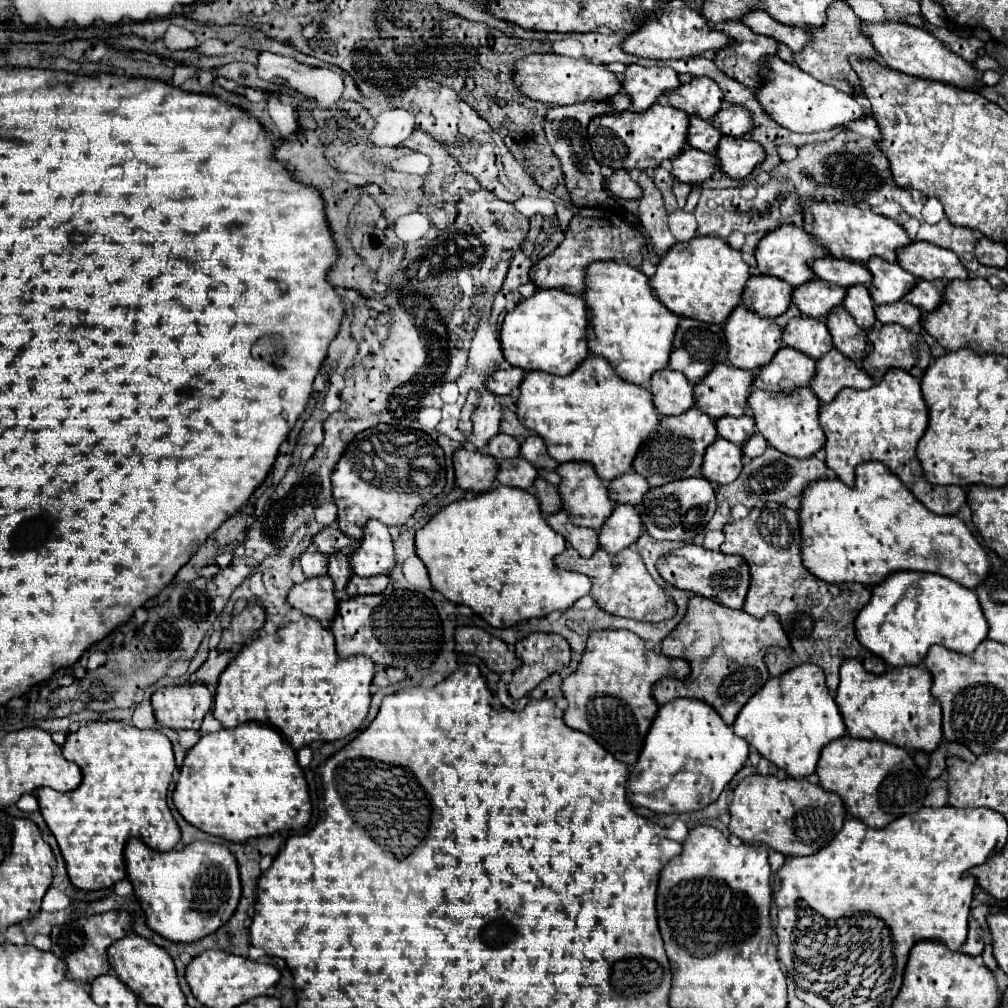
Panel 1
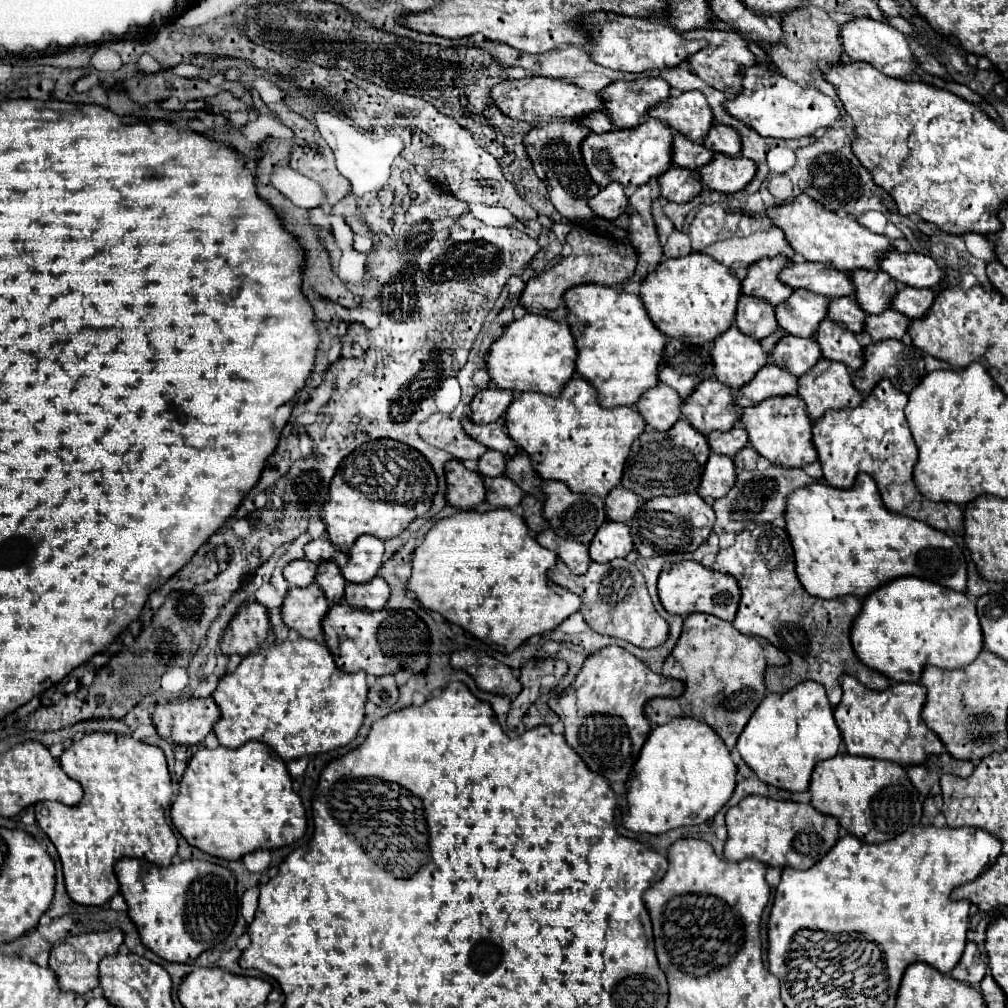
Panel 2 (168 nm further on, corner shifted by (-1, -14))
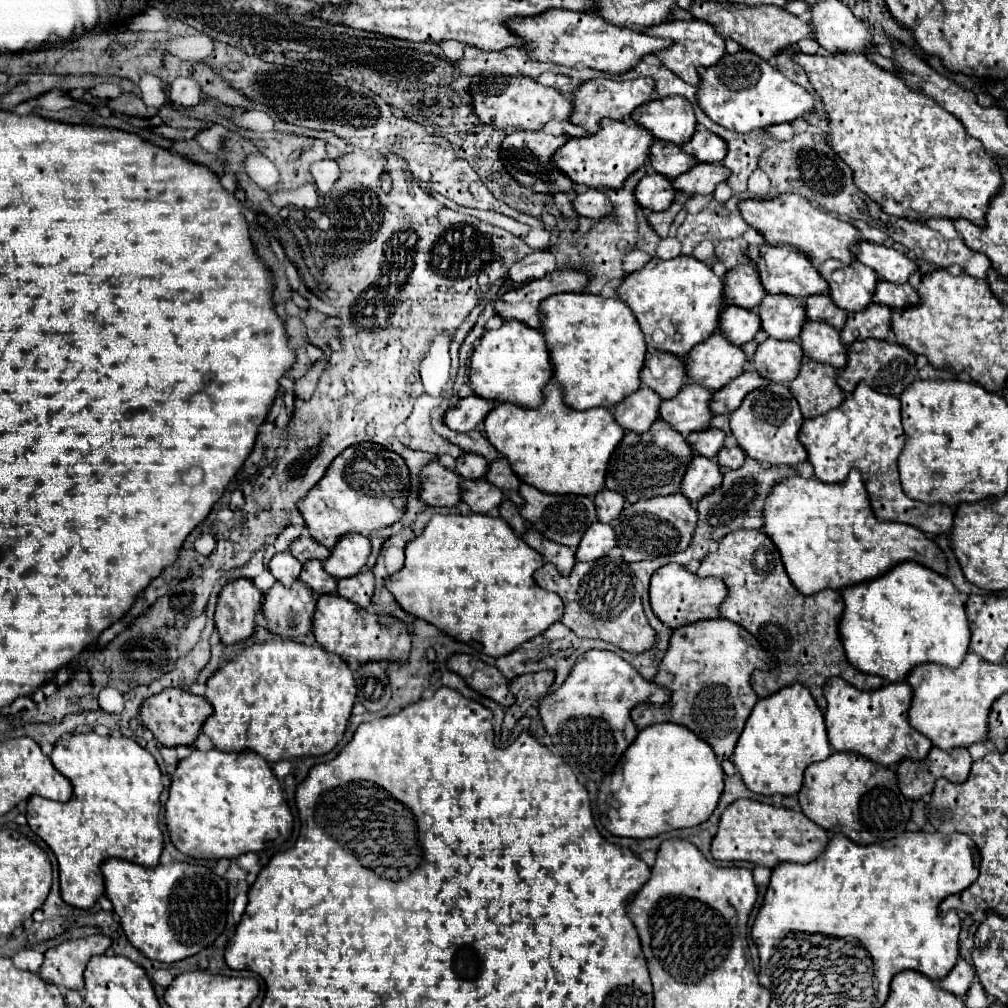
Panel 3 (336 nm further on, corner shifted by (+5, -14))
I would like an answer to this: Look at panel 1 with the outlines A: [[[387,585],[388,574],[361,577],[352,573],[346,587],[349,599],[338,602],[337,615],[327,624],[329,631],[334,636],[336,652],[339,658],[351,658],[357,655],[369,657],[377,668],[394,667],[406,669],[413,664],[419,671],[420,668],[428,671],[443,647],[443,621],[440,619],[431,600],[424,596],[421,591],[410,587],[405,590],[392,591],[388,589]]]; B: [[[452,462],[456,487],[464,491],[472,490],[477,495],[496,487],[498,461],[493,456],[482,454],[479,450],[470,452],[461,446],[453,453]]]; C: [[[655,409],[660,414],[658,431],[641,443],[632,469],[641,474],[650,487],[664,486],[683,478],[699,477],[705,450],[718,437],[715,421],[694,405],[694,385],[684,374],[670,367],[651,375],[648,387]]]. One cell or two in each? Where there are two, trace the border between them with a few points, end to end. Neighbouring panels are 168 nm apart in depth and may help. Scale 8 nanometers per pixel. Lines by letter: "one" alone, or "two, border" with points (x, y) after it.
A: two, border (388, 590), (386, 589), (378, 594), (359, 594), (349, 597)
B: one
C: two, border (694, 405), (677, 415), (660, 415)

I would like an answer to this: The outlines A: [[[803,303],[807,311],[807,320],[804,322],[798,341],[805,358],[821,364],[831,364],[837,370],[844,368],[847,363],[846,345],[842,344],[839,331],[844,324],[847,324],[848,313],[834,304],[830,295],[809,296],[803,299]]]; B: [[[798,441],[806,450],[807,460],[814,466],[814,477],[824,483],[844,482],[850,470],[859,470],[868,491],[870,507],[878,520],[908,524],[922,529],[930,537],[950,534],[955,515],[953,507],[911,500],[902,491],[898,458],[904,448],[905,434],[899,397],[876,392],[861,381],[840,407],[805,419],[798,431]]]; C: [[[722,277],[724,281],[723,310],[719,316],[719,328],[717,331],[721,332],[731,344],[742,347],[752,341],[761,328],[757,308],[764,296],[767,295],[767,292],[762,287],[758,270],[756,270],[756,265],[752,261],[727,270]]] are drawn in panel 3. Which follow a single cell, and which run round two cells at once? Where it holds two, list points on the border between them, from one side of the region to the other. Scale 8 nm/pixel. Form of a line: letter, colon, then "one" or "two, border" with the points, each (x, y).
A: two, border (807, 320), (824, 321), (838, 331)
B: one
C: two, border (723, 305), (733, 304), (756, 311)

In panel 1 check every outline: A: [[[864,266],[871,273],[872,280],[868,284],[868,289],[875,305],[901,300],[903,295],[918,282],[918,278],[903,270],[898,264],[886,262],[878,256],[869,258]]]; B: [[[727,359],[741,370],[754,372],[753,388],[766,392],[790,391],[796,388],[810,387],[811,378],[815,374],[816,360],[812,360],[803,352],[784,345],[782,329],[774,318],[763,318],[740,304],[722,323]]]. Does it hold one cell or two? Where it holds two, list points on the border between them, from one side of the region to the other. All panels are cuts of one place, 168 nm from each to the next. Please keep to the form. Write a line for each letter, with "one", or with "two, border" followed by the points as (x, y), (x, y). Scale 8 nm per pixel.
A: one
B: two, border (783, 344), (766, 364), (753, 371)

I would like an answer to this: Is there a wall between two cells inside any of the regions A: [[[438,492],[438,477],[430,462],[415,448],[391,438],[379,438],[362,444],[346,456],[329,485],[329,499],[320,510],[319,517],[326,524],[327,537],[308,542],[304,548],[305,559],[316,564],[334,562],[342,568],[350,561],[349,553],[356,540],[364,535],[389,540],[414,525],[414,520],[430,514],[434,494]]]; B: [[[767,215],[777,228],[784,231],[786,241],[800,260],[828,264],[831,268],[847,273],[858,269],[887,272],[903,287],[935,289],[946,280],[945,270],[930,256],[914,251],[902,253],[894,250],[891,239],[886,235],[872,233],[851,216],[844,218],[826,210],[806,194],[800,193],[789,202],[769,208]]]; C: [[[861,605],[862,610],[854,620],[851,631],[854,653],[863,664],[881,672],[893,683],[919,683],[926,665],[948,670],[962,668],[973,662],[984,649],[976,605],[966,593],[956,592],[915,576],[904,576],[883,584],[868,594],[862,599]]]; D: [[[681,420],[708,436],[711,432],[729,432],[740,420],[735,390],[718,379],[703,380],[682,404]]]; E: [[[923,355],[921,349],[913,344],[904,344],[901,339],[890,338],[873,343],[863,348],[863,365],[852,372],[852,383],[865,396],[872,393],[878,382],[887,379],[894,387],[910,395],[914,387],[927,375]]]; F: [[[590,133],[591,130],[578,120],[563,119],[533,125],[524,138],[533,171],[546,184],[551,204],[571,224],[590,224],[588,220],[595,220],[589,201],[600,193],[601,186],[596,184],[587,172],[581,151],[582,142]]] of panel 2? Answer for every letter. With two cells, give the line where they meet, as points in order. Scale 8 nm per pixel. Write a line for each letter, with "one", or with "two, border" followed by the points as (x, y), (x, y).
A: two, border (326, 537), (337, 549), (348, 553)
B: two, border (893, 250), (885, 251), (879, 257), (879, 267), (881, 270)
C: one
D: one
E: one
F: one

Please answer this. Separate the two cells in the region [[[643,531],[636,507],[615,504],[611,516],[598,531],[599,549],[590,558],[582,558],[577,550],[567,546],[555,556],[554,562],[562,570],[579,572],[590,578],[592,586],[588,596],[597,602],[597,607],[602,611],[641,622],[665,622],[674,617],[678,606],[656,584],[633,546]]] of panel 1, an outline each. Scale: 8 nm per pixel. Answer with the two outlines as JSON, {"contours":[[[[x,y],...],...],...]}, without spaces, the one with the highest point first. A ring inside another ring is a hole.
{"contours":[[[[615,504],[611,516],[607,518],[598,531],[599,549],[605,550],[609,554],[618,554],[623,548],[632,547],[643,531],[644,526],[642,526],[641,517],[638,517],[636,507],[633,507],[633,505]]],[[[567,546],[561,554],[555,556],[554,562],[562,570],[588,576],[592,584],[588,596],[597,602],[599,609],[612,616],[658,623],[673,618],[678,608],[650,576],[643,558],[634,546],[623,548],[618,554],[597,549],[590,558],[582,558],[577,550]]]]}

